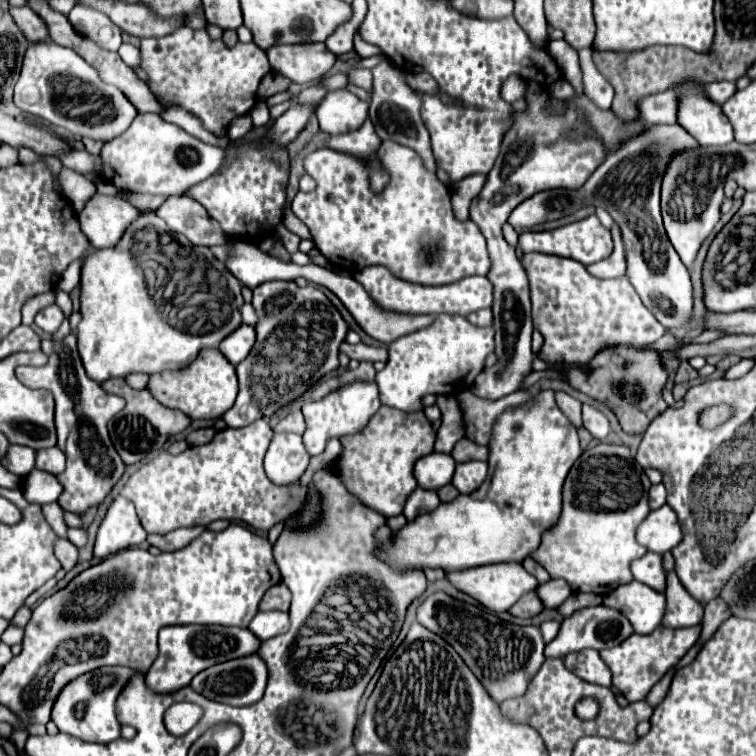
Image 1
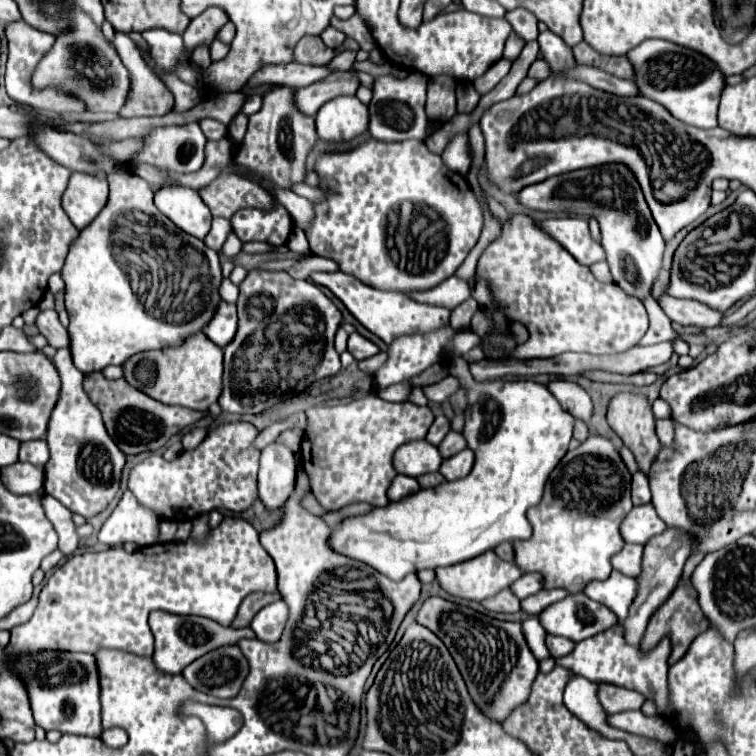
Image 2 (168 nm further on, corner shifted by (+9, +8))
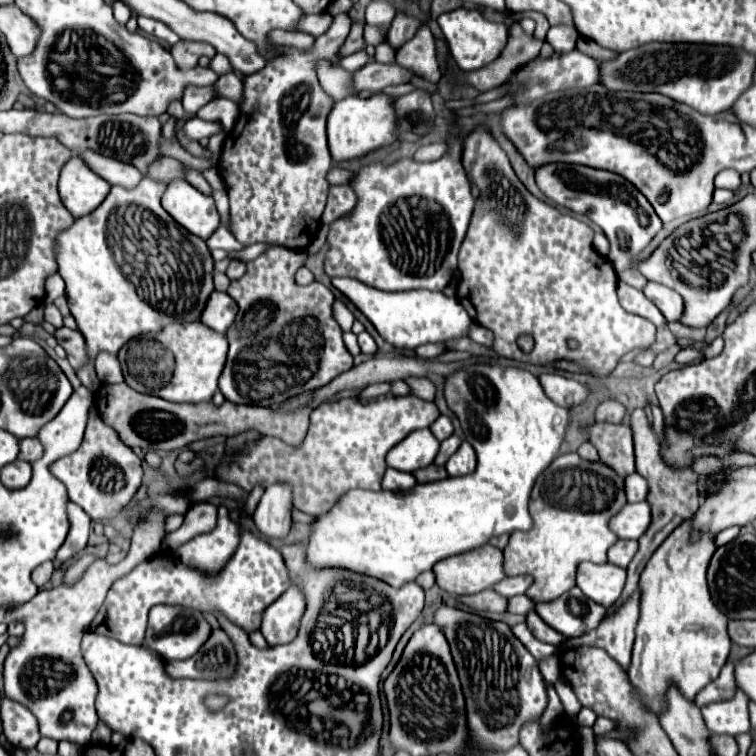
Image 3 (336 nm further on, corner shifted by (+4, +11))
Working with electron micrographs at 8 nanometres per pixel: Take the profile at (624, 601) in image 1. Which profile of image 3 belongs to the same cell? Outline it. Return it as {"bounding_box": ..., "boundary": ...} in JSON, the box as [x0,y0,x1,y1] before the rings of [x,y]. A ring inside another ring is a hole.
{"bounding_box":[576,561,626,607],"boundary":[[[590,561],[578,565],[576,585],[584,591],[586,597],[604,607],[610,607],[620,597],[624,583],[626,571],[618,565],[594,565]]]}

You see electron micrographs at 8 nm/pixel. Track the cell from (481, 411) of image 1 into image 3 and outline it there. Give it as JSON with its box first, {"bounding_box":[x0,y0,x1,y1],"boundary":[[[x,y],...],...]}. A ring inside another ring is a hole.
{"bounding_box":[404,377,434,401],"boundary":[[[406,377],[404,379],[410,387],[410,393],[424,399],[424,401],[432,401],[434,399],[434,385],[426,379],[426,377]]]}

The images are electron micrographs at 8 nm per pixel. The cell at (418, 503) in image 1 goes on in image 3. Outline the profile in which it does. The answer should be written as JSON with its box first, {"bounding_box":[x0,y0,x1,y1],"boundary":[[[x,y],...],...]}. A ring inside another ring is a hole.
{"bounding_box":[382,469,416,491],"boundary":[[[386,469],[382,477],[382,489],[398,491],[398,489],[412,489],[416,485],[416,479],[412,473],[404,473],[398,469]]]}

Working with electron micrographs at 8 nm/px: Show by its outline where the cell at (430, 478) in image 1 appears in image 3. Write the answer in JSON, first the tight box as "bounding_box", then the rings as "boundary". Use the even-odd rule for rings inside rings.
{"bounding_box":[386,429,438,471],"boundary":[[[420,429],[418,433],[410,433],[406,441],[400,441],[390,449],[386,455],[386,465],[398,471],[416,471],[420,467],[426,467],[434,461],[438,453],[438,439],[432,435],[430,429]]]}

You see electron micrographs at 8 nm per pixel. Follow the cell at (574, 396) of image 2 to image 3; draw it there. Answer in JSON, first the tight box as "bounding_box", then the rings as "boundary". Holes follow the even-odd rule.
{"bounding_box":[538,373,588,407],"boundary":[[[542,373],[538,379],[540,379],[544,393],[562,407],[574,407],[582,403],[588,395],[588,389],[582,383],[562,377],[558,373]]]}

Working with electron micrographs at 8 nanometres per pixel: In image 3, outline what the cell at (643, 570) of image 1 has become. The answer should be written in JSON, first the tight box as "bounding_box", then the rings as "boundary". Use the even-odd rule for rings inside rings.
{"bounding_box":[608,539,638,567],"boundary":[[[618,539],[612,547],[610,547],[610,553],[608,553],[608,561],[618,565],[618,567],[628,567],[628,563],[632,561],[634,553],[638,551],[638,541],[624,541],[624,539]]]}

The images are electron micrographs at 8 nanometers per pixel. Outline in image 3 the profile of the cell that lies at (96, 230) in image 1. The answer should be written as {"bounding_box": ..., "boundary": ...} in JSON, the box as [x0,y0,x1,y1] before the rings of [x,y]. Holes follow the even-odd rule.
{"bounding_box":[58,157,110,217],"boundary":[[[72,157],[62,167],[58,189],[64,207],[74,217],[82,217],[104,201],[110,191],[110,183],[98,177],[80,157]]]}

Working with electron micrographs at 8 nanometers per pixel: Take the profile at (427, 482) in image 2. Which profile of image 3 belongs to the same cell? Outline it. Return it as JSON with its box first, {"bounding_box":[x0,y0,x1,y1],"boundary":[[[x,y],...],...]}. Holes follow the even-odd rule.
{"bounding_box":[412,465,448,483],"boundary":[[[428,465],[428,467],[422,467],[418,471],[412,473],[416,477],[418,483],[432,483],[432,481],[438,481],[438,479],[446,479],[448,473],[444,467],[438,467],[438,465]]]}

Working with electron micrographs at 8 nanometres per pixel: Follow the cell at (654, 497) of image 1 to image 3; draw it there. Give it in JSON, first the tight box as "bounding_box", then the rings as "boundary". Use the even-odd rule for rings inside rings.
{"bounding_box":[624,473,648,503],"boundary":[[[632,473],[632,475],[628,475],[624,481],[626,481],[626,499],[628,499],[628,503],[646,501],[648,483],[646,483],[644,477],[640,477],[638,473]]]}

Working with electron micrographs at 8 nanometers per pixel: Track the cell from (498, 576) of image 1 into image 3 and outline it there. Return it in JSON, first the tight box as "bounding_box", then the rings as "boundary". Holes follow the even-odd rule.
{"bounding_box":[434,545,504,595],"boundary":[[[482,545],[482,549],[472,549],[470,553],[462,553],[462,557],[446,557],[446,561],[438,561],[434,565],[434,575],[436,575],[436,585],[450,595],[472,595],[480,593],[484,589],[490,589],[498,581],[502,581],[504,569],[502,569],[502,551],[492,545]]]}

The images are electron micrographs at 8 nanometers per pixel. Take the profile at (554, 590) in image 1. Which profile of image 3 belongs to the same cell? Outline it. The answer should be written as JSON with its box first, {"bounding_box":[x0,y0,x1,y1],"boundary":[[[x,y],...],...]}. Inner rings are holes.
{"bounding_box":[494,575,532,597],"boundary":[[[518,575],[518,577],[504,577],[504,581],[498,581],[498,585],[494,585],[496,593],[502,593],[504,597],[514,597],[520,593],[526,593],[526,589],[532,585],[532,577],[530,575]]]}

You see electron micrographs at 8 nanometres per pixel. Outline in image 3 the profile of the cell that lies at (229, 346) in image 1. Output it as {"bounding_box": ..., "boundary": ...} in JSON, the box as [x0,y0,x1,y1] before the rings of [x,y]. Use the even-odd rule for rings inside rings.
{"bounding_box":[200,291,238,333],"boundary":[[[214,291],[210,295],[210,301],[206,303],[206,309],[202,311],[200,319],[210,329],[214,329],[218,333],[226,333],[226,329],[234,323],[236,311],[238,311],[238,305],[234,303],[234,299],[228,297],[228,293]]]}

